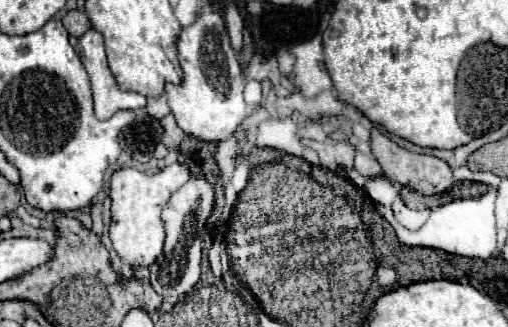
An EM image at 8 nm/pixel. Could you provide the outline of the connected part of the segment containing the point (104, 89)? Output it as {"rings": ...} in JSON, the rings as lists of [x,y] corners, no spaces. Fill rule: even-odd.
{"rings":[[[90,28],[86,34],[78,38],[76,52],[90,76],[90,88],[94,96],[94,114],[100,120],[110,118],[118,110],[144,108],[146,98],[140,94],[122,92],[108,68],[104,38],[98,30]]]}

